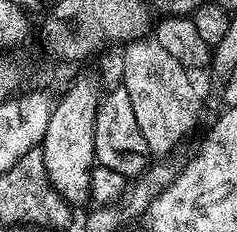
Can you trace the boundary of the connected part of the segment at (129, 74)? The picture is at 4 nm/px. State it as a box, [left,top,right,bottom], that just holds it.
[121,38,213,155]

